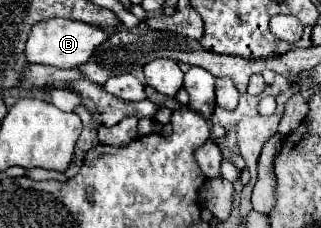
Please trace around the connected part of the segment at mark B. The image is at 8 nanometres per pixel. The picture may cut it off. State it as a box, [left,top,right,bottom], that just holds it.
[25,19,109,69]

